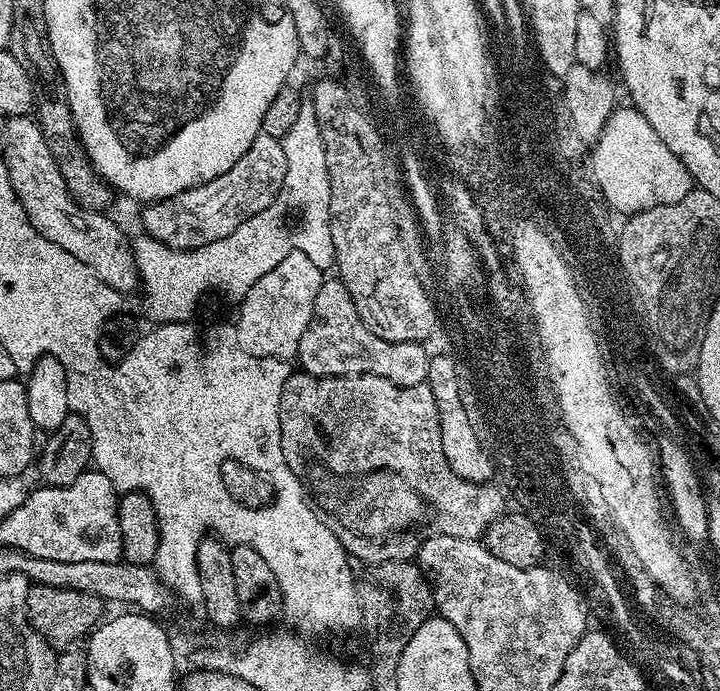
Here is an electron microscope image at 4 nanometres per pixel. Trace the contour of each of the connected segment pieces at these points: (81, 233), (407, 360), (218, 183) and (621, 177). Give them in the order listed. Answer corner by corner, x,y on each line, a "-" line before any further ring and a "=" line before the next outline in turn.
31,115
9,116
8,145
4,148
2,162
10,174
10,186
14,186
14,194
18,194
18,202
22,202
22,210
30,218
34,230
46,238
46,242
54,242
54,246
62,246
66,254
74,254
91,272
106,286
118,293
127,294
141,287
142,272
138,267
138,256
132,253
124,232
111,220
111,215
102,212
87,212
66,190
66,182
62,178
62,170
58,170
58,162
54,162
54,154
50,154
50,146
46,146
46,138
42,134
39,123
=
325,278
318,290
318,298
314,298
314,314
310,318
310,326
306,326
306,334
302,334
302,342
298,342
295,359
300,360
299,367
315,376
357,376
358,374
378,374
400,388
418,386
425,383
430,370
430,352
424,349
423,343
407,340
406,342
390,342
374,330
370,330
362,322
358,314
358,306
354,306
354,298
350,298
350,290
338,278
=
262,130
255,136
250,149
225,174
198,187
180,191
168,199
151,201
142,214
146,234
174,249
196,249
210,242
221,241
229,237
242,222
273,204
285,181
287,169
283,141
=
627,106
617,107
612,117
606,122
599,140
595,141
592,150
596,153
596,169
598,169
598,186
604,196
604,201
609,209
631,214
650,210
654,206
666,206
670,202
682,202
688,192
693,191
694,181
692,176
686,170
686,166
658,138
654,126
644,120
643,114
637,112
635,107

